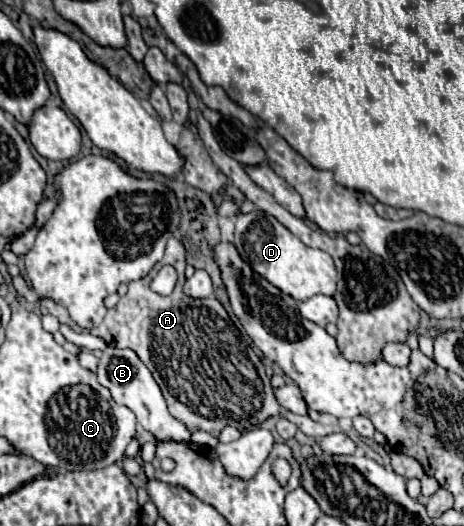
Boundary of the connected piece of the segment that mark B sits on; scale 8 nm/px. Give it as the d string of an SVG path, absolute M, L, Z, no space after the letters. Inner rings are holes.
M108 345L102 351L96 375L98 375L98 383L104 385L112 393L112 399L116 403L126 405L128 409L132 409L138 423L146 431L150 431L156 439L162 439L162 441L190 441L190 431L178 419L174 419L170 415L158 383L154 381L148 367L138 359L138 355L132 349L118 349L118 347Z

